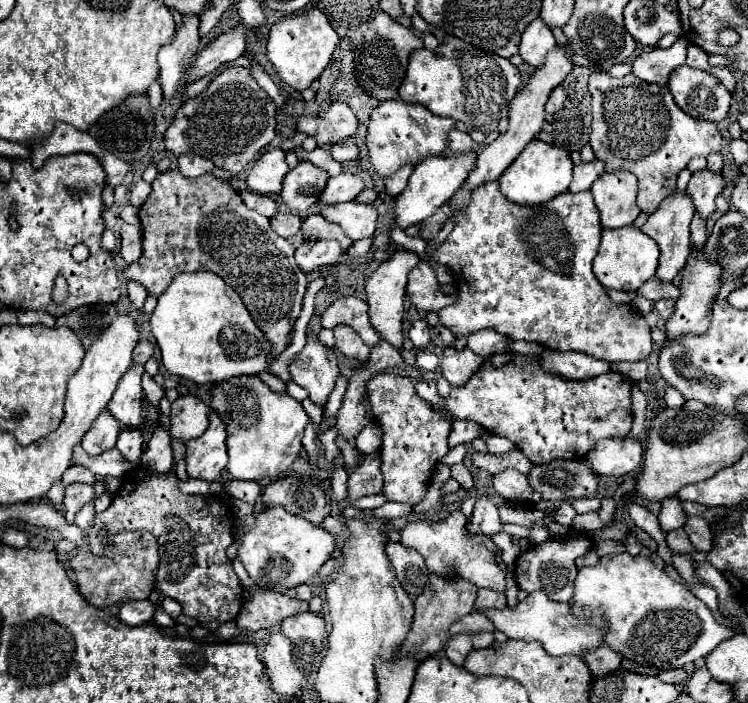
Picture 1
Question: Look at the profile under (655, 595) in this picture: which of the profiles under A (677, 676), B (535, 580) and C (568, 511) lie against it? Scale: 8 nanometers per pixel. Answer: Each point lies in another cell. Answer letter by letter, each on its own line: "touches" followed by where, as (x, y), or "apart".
A: touches (674, 668)
B: touches (573, 585)
C: apart

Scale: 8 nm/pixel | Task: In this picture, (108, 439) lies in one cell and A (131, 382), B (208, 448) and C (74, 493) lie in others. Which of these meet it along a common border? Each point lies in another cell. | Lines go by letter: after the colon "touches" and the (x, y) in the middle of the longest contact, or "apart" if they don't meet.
A: touches (113, 417)
B: apart
C: apart

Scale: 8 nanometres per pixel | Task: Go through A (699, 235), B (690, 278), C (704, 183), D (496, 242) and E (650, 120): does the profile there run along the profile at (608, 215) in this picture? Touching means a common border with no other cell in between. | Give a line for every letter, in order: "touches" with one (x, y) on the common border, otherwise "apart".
A: apart
B: apart
C: apart
D: touches (596, 209)
E: touches (637, 183)

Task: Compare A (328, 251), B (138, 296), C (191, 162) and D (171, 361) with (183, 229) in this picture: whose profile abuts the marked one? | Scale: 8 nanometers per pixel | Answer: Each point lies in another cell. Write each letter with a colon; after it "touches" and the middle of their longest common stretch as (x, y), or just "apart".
A: touches (298, 264)
B: touches (141, 284)
C: touches (189, 177)
D: touches (236, 293)

